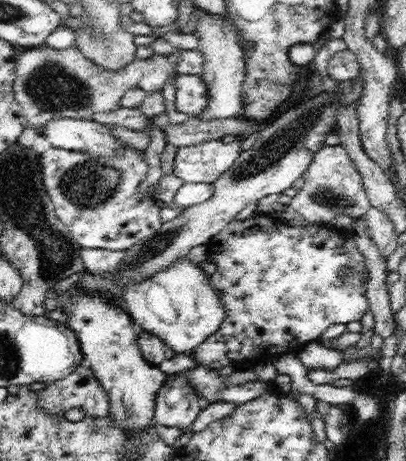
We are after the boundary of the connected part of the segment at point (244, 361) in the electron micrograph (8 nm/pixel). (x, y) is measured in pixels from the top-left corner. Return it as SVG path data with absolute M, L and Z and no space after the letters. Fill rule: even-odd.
M254 214L242 221L231 221L205 246L208 259L216 266L216 272L207 279L223 307L223 320L219 330L197 347L192 356L212 370L227 365L251 369L257 364L273 361L295 344L320 338L333 324L346 325L361 320L370 307L366 295L370 272L352 228L337 229L320 224L291 226L280 216ZM343 266L352 270L348 279L339 279L338 272Z

